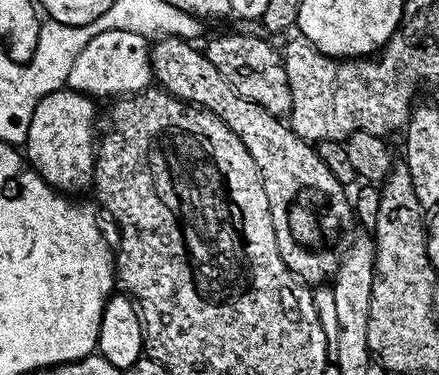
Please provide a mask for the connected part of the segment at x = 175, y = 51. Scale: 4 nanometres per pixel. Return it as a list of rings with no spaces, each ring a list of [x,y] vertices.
[[[174,36],[157,39],[151,45],[155,83],[179,100],[210,110],[242,138],[242,146],[250,150],[250,158],[254,158],[264,183],[270,218],[274,222],[274,238],[282,260],[306,284],[327,283],[334,278],[344,255],[353,246],[355,228],[358,228],[353,201],[344,193],[347,192],[345,185],[330,174],[326,162],[322,162],[309,141],[303,140],[281,117],[238,94],[196,46]]]

